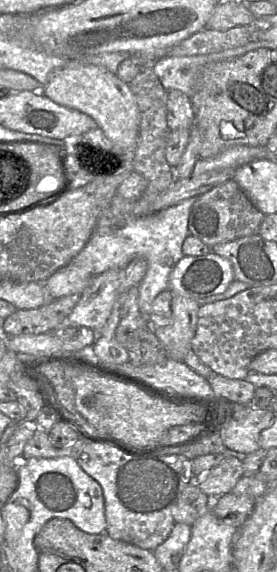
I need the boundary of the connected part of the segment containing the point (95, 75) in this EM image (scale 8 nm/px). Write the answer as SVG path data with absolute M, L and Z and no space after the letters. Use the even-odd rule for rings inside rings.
M69 61L65 67L52 73L48 82L42 86L42 92L54 102L90 116L112 142L112 150L121 156L132 156L134 162L138 142L140 114L129 84L123 82L117 74L111 73L103 66L80 61Z

